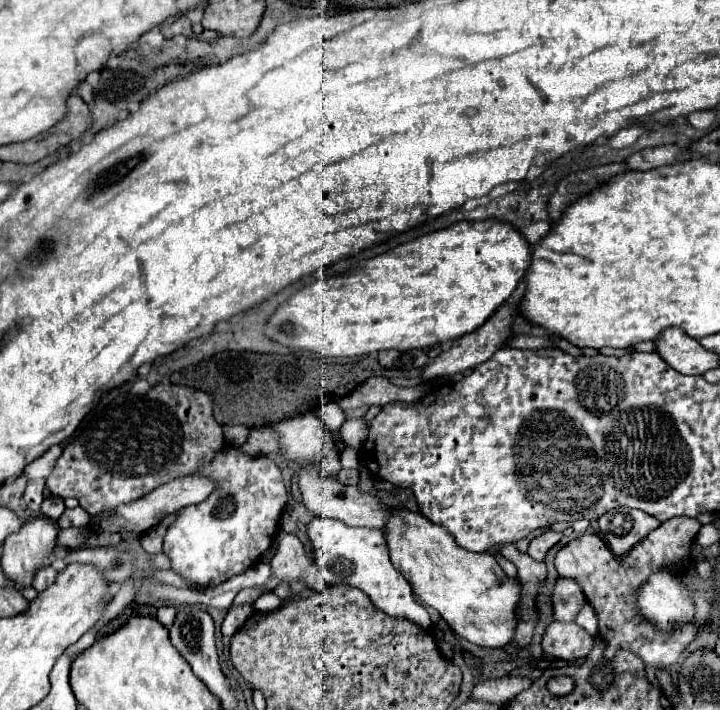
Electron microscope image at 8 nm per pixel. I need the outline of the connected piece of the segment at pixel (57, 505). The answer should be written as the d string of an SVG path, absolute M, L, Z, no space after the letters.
M49 497L43 501L43 507L41 507L41 515L51 519L51 521L57 521L61 517L61 513L65 511L65 505L63 505L63 499L59 497Z

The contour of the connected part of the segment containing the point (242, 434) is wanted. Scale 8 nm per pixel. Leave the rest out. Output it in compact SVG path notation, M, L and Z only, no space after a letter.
M225 425L223 427L223 433L225 433L225 441L229 445L239 447L239 445L247 443L249 433L251 433L251 427L247 427L247 425Z

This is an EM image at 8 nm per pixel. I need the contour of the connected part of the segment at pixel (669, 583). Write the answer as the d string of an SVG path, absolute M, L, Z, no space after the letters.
M657 571L657 575L651 575L651 579L637 591L637 605L639 613L661 629L693 621L691 591L669 571Z

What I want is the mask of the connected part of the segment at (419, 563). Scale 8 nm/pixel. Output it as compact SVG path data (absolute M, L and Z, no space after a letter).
M395 511L387 525L391 561L411 583L413 593L437 609L445 623L463 639L479 647L505 647L515 637L517 609L523 603L519 577L507 577L489 553L471 553L457 545L455 537L441 525L433 525L421 513Z

